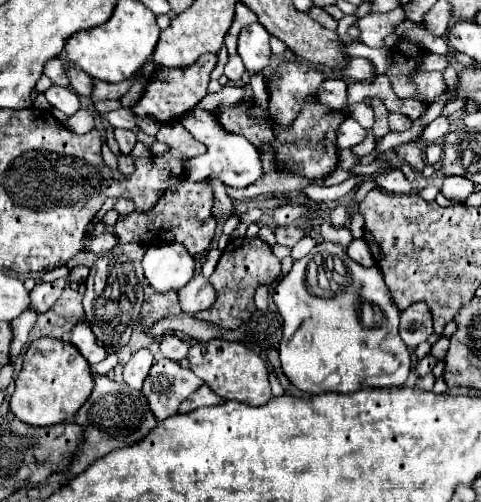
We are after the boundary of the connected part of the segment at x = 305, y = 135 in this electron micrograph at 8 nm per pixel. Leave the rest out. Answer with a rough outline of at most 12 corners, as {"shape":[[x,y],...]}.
{"shape":[[307,96],[293,124],[217,112],[225,132],[269,148],[279,172],[325,180],[339,166],[347,114]]}

